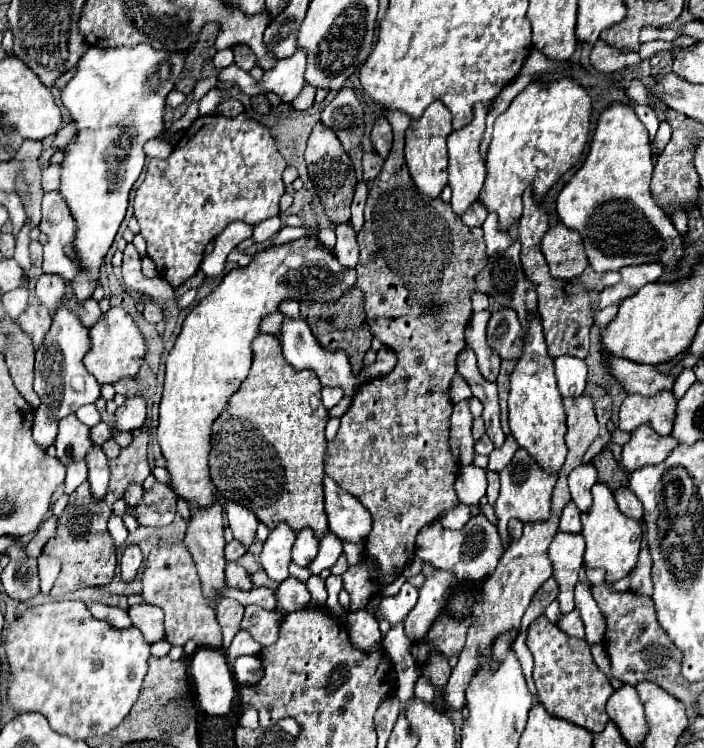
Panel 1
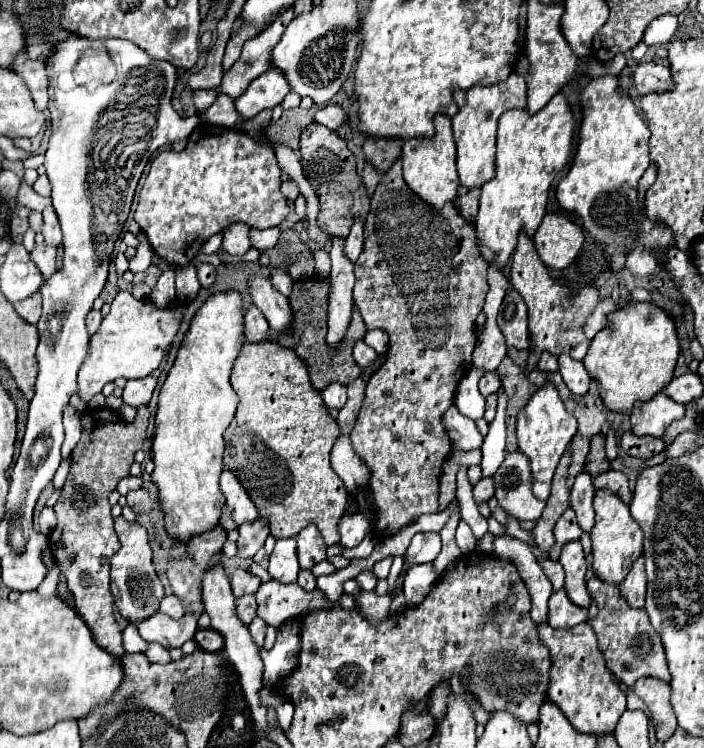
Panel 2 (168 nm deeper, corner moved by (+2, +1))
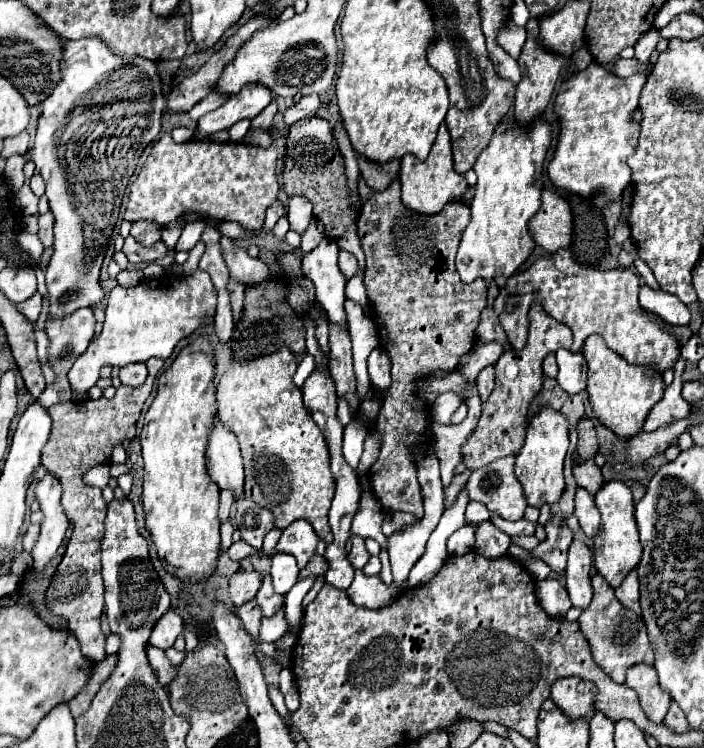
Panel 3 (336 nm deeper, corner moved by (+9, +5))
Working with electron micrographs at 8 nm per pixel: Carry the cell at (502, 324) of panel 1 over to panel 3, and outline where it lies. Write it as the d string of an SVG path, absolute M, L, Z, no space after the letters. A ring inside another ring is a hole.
M561 250L557 254L539 258L529 270L511 278L511 280L525 280L525 282L507 282L505 288L499 290L499 296L493 304L495 314L499 316L499 324L503 326L505 334L509 336L513 348L517 350L527 342L527 310L533 300L533 292L539 292L539 298L545 306L549 306L549 316L567 324L573 330L573 352L579 352L587 336L599 334L603 336L605 344L623 356L629 364L655 364L661 372L675 364L679 358L679 344L675 336L667 334L657 322L647 320L641 314L641 306L637 302L639 294L639 278L629 268L621 270L601 270L593 266L579 266L569 250ZM523 304L525 304L525 318L523 318ZM519 326L525 328L519 330ZM519 342L519 344L515 344Z

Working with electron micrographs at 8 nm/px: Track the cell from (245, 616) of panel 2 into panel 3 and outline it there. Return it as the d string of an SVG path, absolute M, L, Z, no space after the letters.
M249 600L243 606L239 606L237 608L237 616L245 624L245 628L253 634L253 640L255 640L257 638L257 630L259 630L259 620L263 616L261 610L259 610L259 606L257 606L257 602L255 600Z

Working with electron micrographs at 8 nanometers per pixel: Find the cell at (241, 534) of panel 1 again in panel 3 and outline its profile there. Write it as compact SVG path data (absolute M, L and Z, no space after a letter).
M219 420L209 438L207 446L207 474L221 490L231 490L233 498L239 500L243 490L243 460L239 454L237 438L225 430Z

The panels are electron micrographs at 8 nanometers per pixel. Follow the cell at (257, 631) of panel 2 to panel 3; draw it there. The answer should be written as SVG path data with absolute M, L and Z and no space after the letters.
M281 608L277 612L277 616L273 616L273 618L261 618L257 642L275 642L285 632L287 632L287 622L285 622L285 612Z

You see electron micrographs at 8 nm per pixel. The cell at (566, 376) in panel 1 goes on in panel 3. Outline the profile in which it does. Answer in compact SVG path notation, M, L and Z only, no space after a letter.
M561 348L557 352L557 366L559 366L557 382L561 384L561 388L565 392L577 394L585 388L587 364L585 364L585 358L579 352L571 352L571 350Z

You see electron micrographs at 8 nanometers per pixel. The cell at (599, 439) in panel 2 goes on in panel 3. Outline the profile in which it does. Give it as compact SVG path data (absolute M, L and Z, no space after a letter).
M583 418L577 424L577 432L579 432L579 444L577 444L577 450L575 450L575 460L585 462L585 460L595 458L599 444L597 444L597 432L595 432L593 422L589 418Z

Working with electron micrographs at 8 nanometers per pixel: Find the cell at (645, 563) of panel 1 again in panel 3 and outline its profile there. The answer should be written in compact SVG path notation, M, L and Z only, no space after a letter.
M637 570L629 572L629 576L625 576L625 580L621 582L621 586L615 588L615 596L619 598L619 602L633 610L638 616L642 615L642 610L639 603L639 576Z

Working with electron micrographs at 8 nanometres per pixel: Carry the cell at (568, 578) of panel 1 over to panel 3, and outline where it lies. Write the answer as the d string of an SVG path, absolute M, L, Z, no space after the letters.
M573 540L573 544L569 546L569 552L567 552L567 568L565 568L567 586L565 588L569 592L573 606L581 608L581 610L585 606L589 606L591 596L593 596L591 576L589 576L591 560L593 560L591 550L583 542Z

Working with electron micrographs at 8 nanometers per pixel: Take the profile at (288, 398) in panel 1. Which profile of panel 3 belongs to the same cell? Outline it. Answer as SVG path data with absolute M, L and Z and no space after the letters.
M281 348L275 354L261 356L249 362L233 360L217 384L217 410L221 424L237 436L245 466L245 496L257 502L261 508L269 508L275 516L275 528L285 530L291 522L303 518L309 520L317 536L331 544L333 534L327 522L327 512L333 500L335 482L329 470L329 452L323 432L313 424L309 412L305 412L301 390L293 384L297 360L289 348Z

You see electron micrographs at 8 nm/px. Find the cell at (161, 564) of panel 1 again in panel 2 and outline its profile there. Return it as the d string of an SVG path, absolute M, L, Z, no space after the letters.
M218 524L210 532L192 538L186 546L186 556L168 564L168 580L174 594L182 600L186 612L202 608L202 576L212 554L222 550L228 530Z

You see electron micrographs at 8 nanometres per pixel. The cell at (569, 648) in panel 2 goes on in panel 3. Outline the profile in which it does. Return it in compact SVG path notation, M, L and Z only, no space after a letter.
M561 678L551 686L551 700L571 720L591 718L595 714L595 696L597 686L579 678Z

